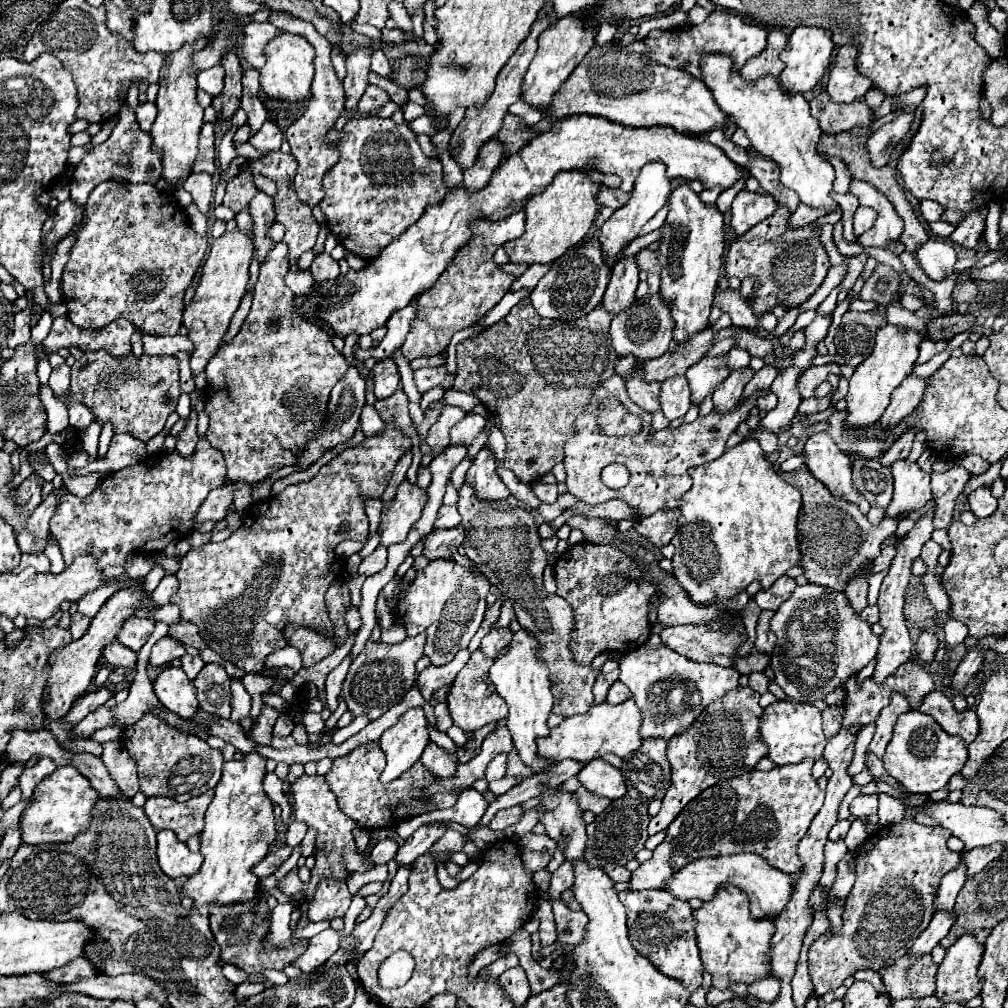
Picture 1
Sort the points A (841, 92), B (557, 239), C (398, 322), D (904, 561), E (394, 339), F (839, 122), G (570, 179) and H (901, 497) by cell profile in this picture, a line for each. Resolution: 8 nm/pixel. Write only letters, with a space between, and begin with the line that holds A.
A
B G
C E
D
F
H

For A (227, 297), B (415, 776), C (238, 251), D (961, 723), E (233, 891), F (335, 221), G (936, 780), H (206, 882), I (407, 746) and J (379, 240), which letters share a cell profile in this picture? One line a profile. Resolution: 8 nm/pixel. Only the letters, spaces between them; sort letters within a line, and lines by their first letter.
A C
B
D
E H
F J
G
I

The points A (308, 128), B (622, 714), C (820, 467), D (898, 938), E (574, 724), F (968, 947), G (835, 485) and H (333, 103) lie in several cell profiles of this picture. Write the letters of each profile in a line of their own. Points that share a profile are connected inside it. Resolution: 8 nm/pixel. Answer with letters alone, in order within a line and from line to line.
A H
B E
C G
D
F

